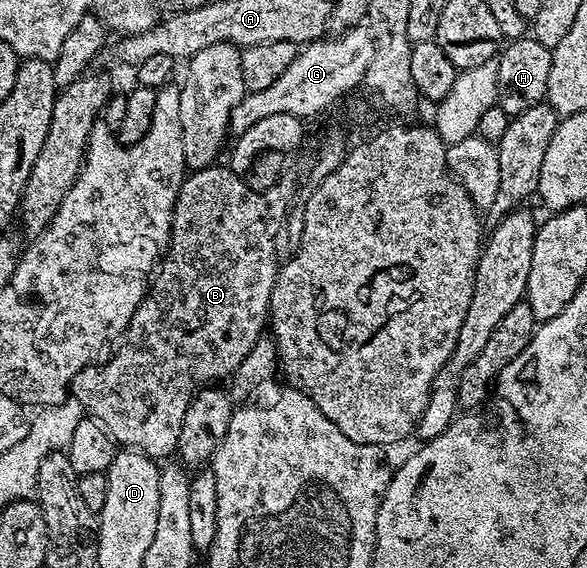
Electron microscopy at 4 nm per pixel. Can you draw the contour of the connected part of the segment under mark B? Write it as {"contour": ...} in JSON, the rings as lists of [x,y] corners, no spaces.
{"contour":[[[214,165],[194,170],[186,174],[181,182],[181,188],[177,193],[177,200],[173,206],[173,220],[171,220],[171,233],[169,234],[169,250],[165,252],[155,274],[149,284],[149,290],[145,292],[145,299],[135,309],[127,329],[122,333],[119,342],[112,348],[108,356],[109,363],[98,361],[84,369],[75,376],[71,384],[72,398],[79,401],[82,412],[88,413],[97,419],[107,429],[107,433],[113,438],[114,443],[125,449],[136,449],[149,456],[154,461],[164,460],[172,456],[177,449],[179,441],[179,429],[183,429],[183,413],[187,413],[187,405],[192,401],[194,395],[206,385],[216,384],[217,379],[224,375],[232,376],[237,366],[251,353],[258,339],[262,338],[266,330],[269,317],[269,302],[271,301],[271,289],[277,280],[279,270],[279,258],[277,259],[277,234],[282,234],[287,222],[287,212],[291,204],[288,203],[288,182],[282,181],[269,191],[253,191],[245,184],[244,178],[230,171],[228,166]]]}

